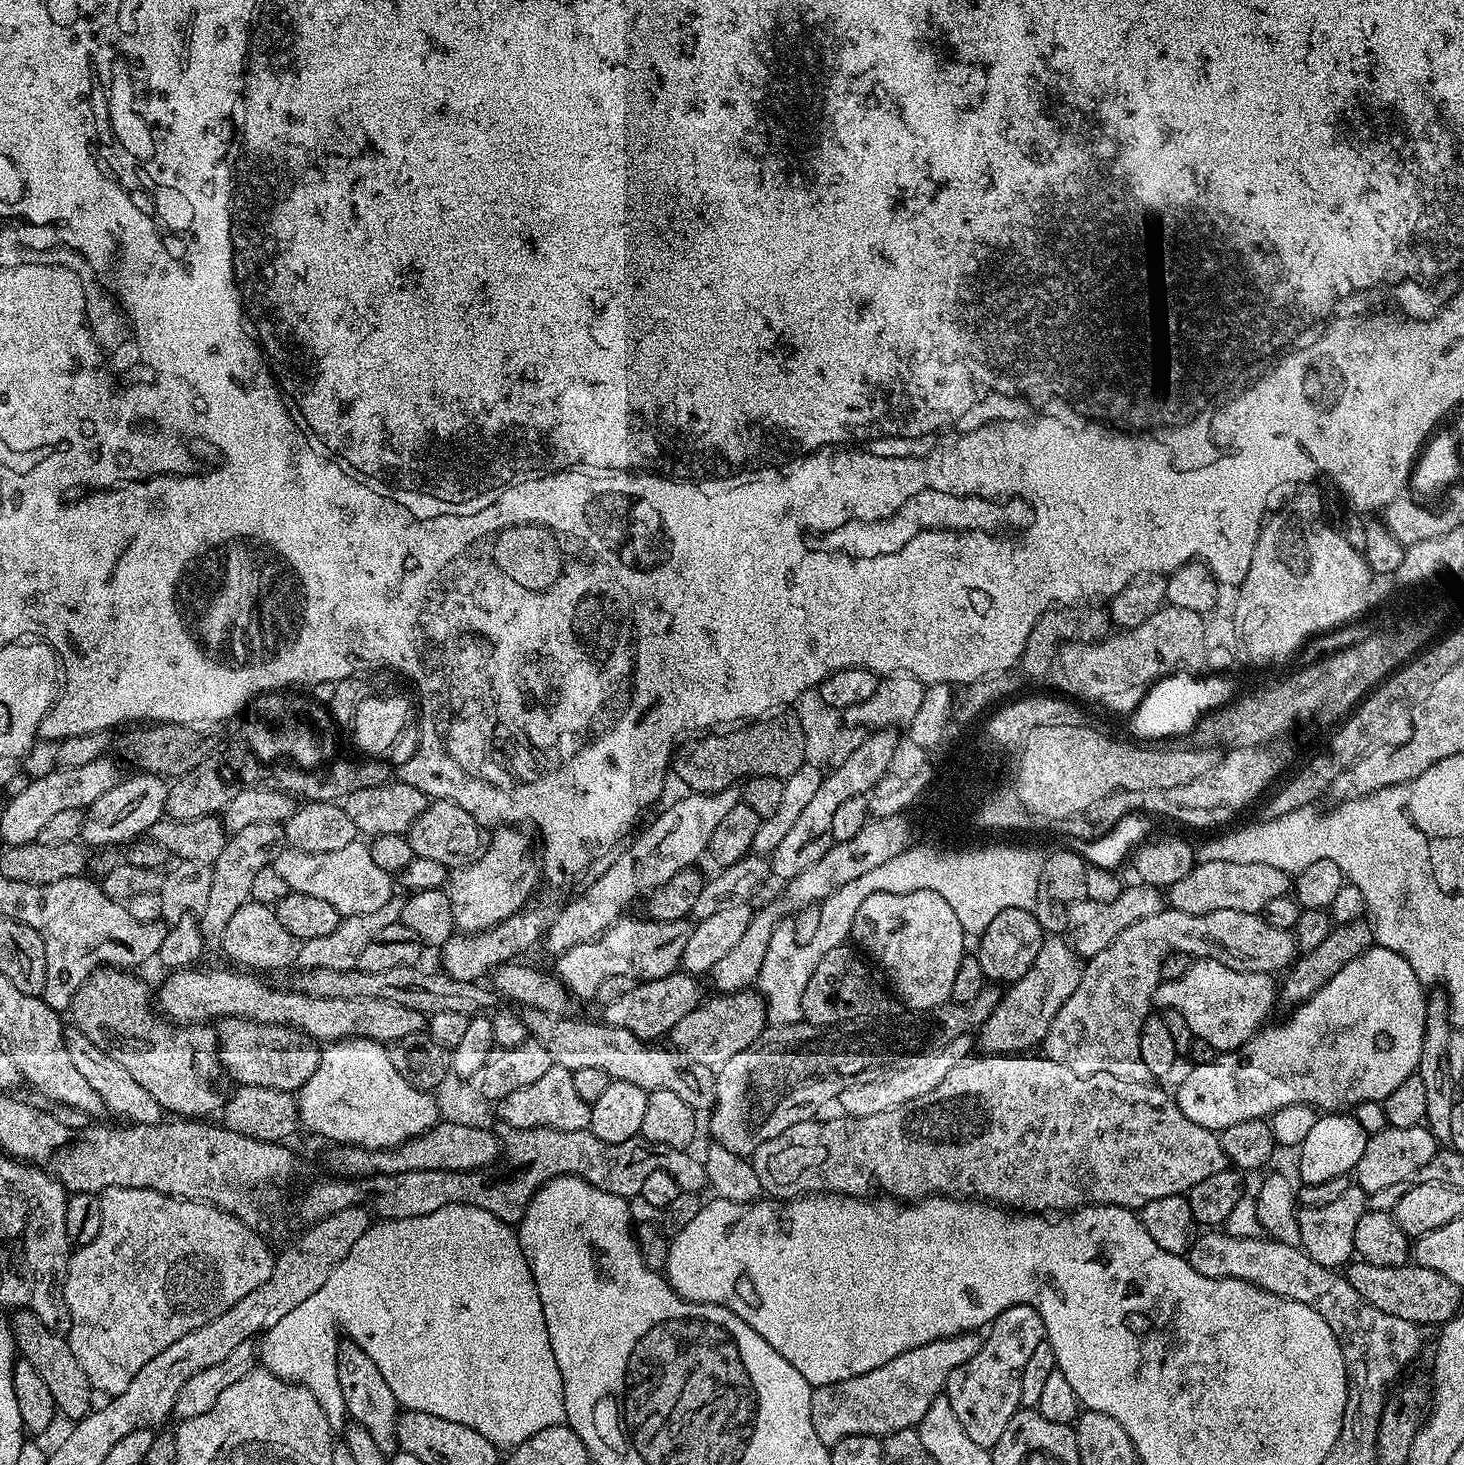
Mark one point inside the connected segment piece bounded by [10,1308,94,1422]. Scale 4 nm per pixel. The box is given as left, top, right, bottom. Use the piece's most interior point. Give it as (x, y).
(49, 1352)

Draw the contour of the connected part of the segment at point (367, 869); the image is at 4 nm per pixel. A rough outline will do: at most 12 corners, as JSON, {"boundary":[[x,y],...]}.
{"boundary":[[367,843],[275,853],[291,891],[341,917],[393,899],[393,877]]}

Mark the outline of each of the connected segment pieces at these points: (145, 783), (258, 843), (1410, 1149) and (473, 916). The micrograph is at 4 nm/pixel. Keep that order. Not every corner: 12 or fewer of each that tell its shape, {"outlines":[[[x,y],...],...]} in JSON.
{"outlines":[[[123,777],[83,813],[79,839],[127,845],[165,819],[165,777]],[[271,823],[246,826],[211,865],[198,916],[205,941],[219,941],[249,901],[254,877],[280,840]],[[1424,1124],[1373,1131],[1358,1158],[1365,1194],[1407,1185],[1434,1158]],[[527,831],[492,841],[446,881],[457,929],[483,934],[529,903]]]}

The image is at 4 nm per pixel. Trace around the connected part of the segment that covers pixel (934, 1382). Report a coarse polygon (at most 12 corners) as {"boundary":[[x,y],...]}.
{"boundary":[[976,1332],[928,1342],[858,1378],[813,1387],[831,1446],[916,1428]]}

